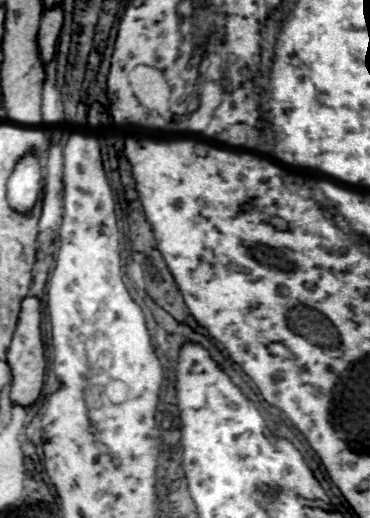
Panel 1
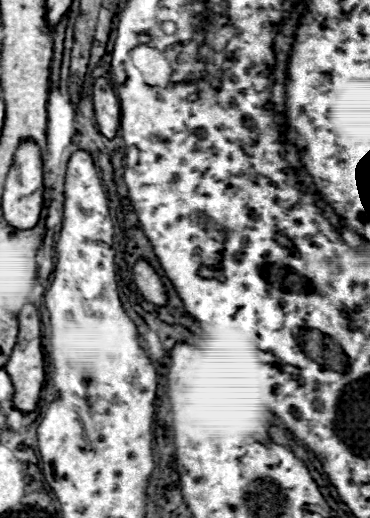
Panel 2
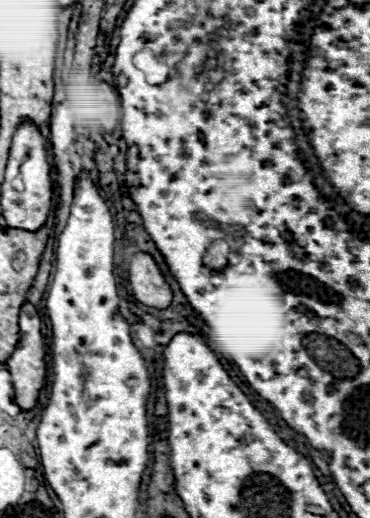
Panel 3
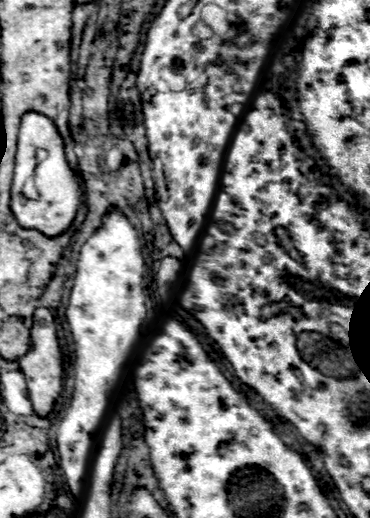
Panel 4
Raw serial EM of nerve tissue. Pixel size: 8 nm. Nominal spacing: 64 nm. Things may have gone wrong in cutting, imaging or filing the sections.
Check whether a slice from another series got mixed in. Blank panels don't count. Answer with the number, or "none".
none

